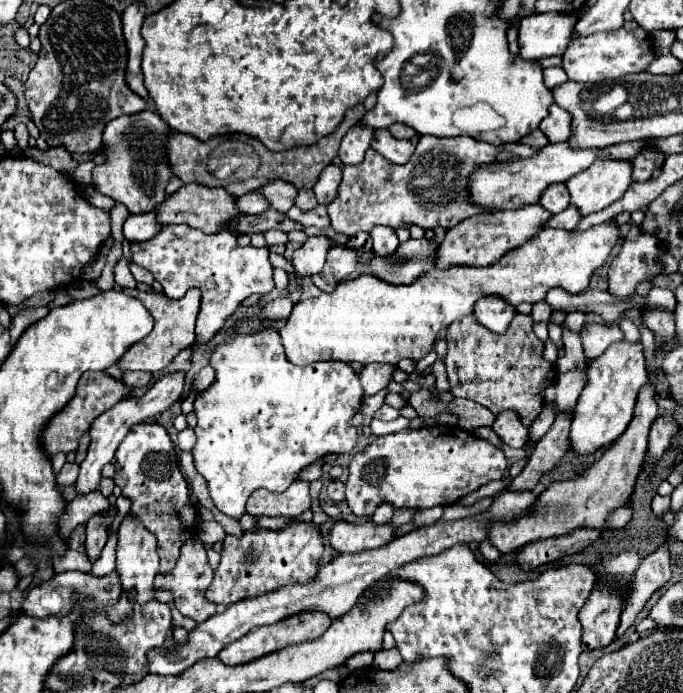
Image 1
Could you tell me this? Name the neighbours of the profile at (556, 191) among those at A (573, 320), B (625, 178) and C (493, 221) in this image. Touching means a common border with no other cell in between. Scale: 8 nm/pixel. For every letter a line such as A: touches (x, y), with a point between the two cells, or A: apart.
A: apart
B: touches (568, 192)
C: touches (546, 208)

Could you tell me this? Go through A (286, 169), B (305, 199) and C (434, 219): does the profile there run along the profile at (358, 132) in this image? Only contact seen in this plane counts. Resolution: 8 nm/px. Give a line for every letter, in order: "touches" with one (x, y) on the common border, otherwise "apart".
A: touches (344, 135)
B: apart
C: touches (361, 161)

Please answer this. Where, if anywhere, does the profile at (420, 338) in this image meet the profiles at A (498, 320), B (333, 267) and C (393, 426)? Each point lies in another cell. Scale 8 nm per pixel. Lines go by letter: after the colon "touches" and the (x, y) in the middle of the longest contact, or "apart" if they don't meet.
A: touches (495, 296)
B: touches (337, 285)
C: apart

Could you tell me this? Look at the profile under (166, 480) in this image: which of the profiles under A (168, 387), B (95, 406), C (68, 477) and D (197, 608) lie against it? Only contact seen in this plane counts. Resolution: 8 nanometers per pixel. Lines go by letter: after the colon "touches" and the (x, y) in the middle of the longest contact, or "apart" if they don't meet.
A: touches (125, 437)
B: apart
C: apart
D: touches (178, 556)

